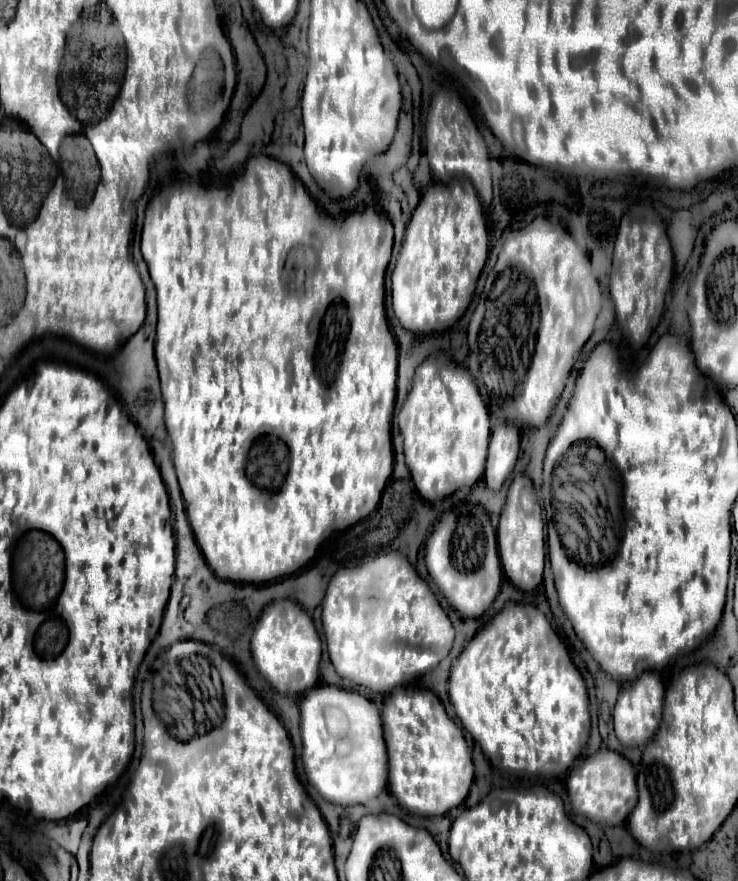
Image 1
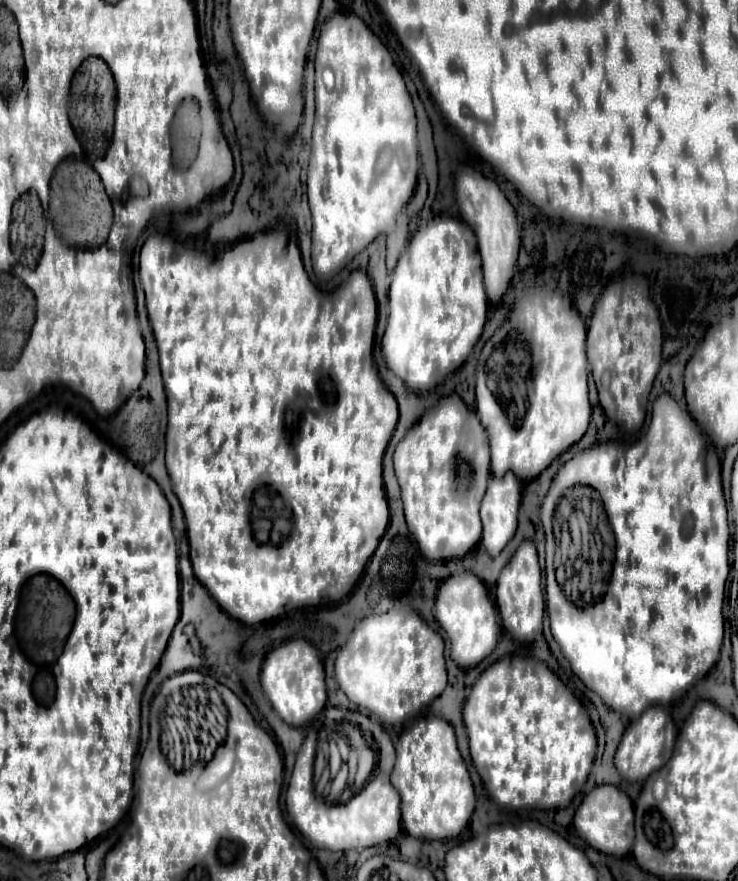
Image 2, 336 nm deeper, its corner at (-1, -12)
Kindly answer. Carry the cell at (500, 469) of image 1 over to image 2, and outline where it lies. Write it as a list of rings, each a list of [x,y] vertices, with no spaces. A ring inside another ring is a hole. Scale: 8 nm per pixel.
[[[508,472],[504,478],[490,478],[480,508],[484,524],[480,546],[490,554],[490,558],[496,558],[516,532],[520,488],[522,482],[512,472]]]

